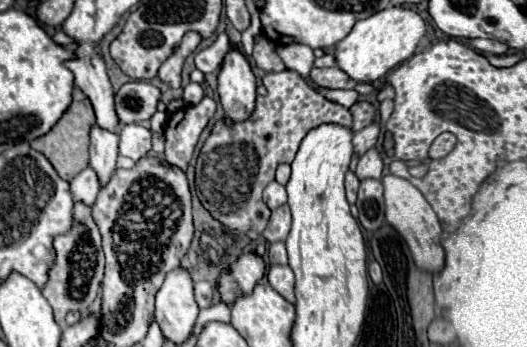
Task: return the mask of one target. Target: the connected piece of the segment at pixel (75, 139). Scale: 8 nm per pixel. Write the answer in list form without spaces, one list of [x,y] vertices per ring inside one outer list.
[[[76,88],[74,90],[74,102],[72,106],[64,112],[62,120],[58,120],[58,124],[42,138],[32,142],[32,148],[42,152],[50,164],[54,166],[54,170],[60,174],[60,178],[64,178],[66,182],[70,182],[76,174],[80,174],[86,166],[88,166],[88,146],[90,146],[90,128],[96,124],[94,118],[94,110],[90,100],[86,100],[86,96]]]

